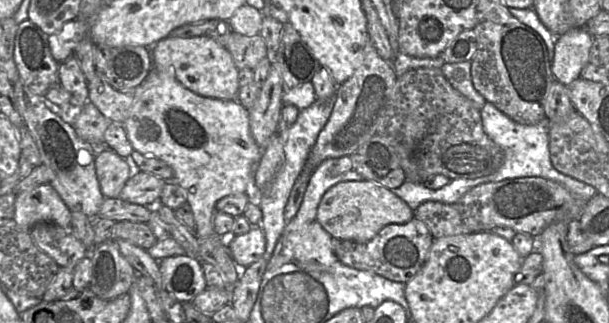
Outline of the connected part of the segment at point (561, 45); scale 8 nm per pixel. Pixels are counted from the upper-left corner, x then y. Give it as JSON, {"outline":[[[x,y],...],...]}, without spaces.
{"outline":[[[573,27],[566,33],[555,38],[554,56],[551,70],[554,78],[561,84],[568,86],[581,77],[581,71],[588,62],[593,36],[585,29]]]}

